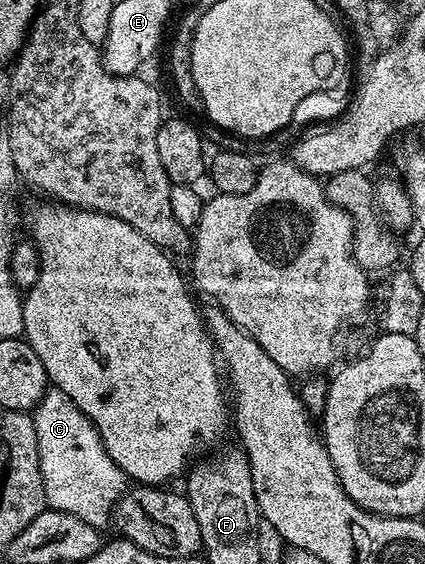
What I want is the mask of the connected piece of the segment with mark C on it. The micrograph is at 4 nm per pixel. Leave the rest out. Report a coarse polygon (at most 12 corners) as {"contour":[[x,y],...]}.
{"contour":[[52,387],[33,410],[48,508],[97,529],[129,477]]}

